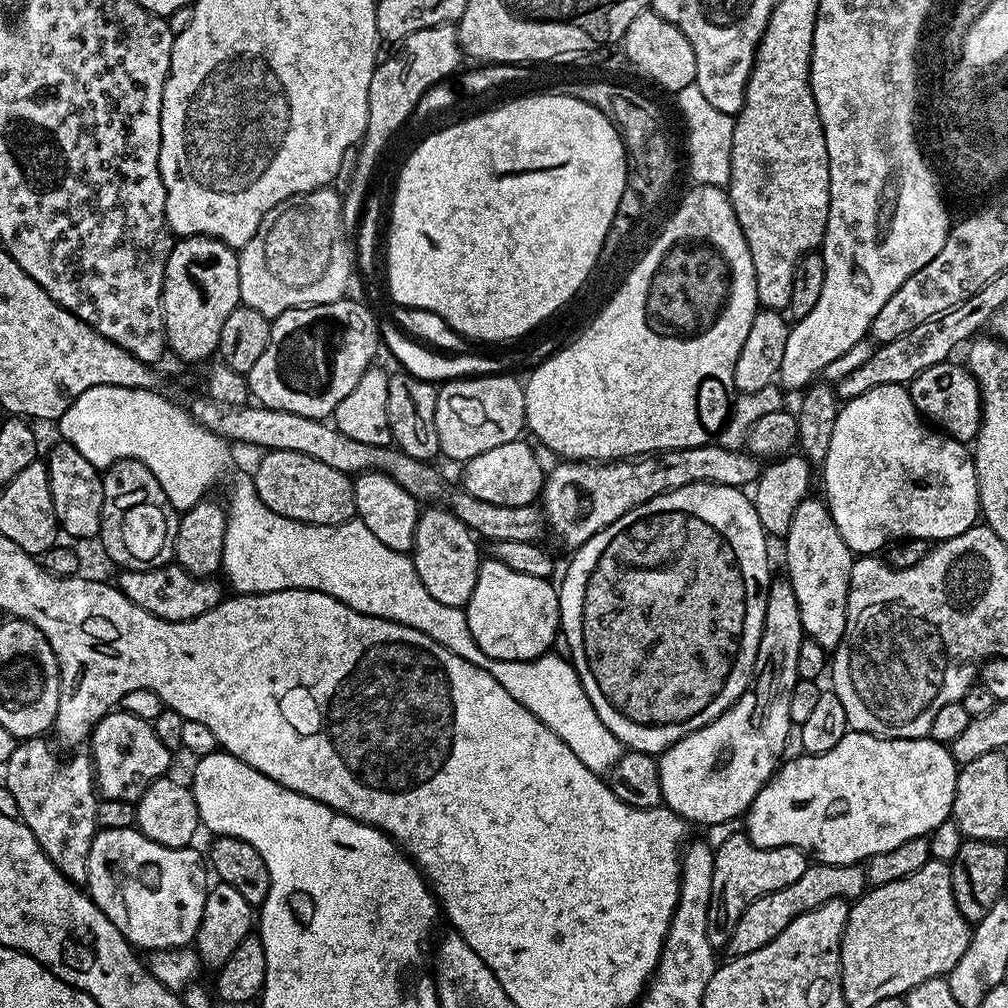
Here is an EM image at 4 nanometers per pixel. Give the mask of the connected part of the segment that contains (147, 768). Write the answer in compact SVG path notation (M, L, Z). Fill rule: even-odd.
M113 710L92 727L90 737L92 774L96 777L96 791L106 800L135 802L153 782L169 775L173 749L162 746L151 723L123 710Z

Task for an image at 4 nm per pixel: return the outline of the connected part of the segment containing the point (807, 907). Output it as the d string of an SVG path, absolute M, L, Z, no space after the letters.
M819 862L809 863L808 868L798 878L798 882L790 882L782 890L774 890L746 906L738 918L738 922L732 927L732 933L728 935L726 945L727 955L745 956L754 954L762 946L774 942L778 934L790 924L796 916L806 914L815 908L821 908L831 900L846 900L855 902L864 895L869 887L868 876L864 873L860 864L822 864Z

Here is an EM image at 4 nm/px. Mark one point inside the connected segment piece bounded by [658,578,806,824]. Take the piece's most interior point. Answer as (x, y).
(713, 774)

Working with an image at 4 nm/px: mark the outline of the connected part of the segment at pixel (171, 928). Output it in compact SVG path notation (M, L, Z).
M131 826L124 829L106 829L101 828L97 831L94 842L90 846L90 858L88 859L88 879L86 881L86 891L91 896L94 903L96 903L102 910L102 914L106 914L106 918L110 918L110 922L114 922L114 926L118 931L125 936L129 944L137 950L143 950L145 953L161 952L167 948L183 948L191 945L196 939L196 931L202 922L202 910L204 903L208 897L208 890L210 887L210 879L204 873L204 866L206 870L205 857L199 856L195 852L195 847L189 846L187 848L171 848L170 846L162 846L158 842L154 842L150 838L146 838L140 832L140 829Z

